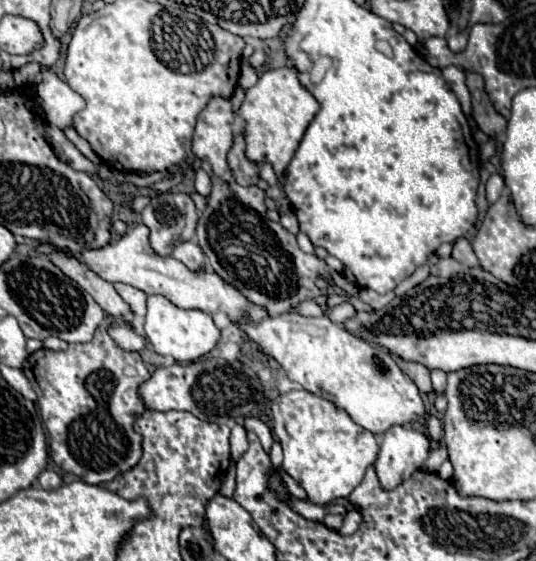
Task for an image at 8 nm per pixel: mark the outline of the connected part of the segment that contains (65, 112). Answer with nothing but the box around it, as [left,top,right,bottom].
[35,68,85,130]

